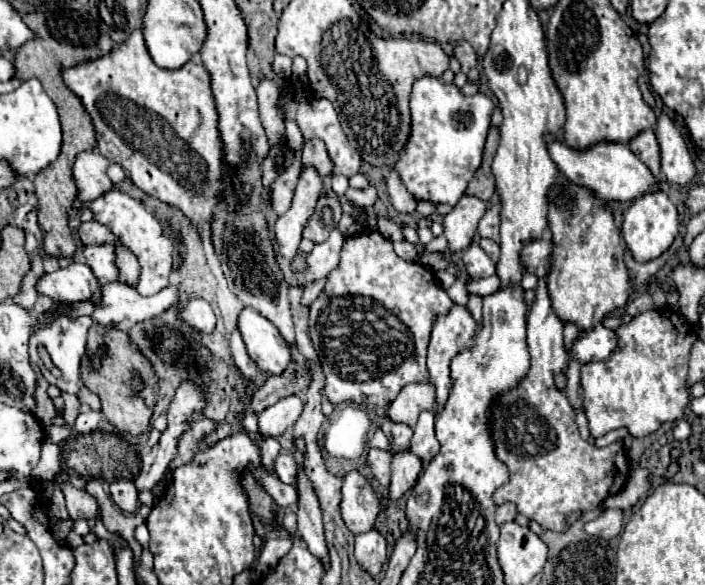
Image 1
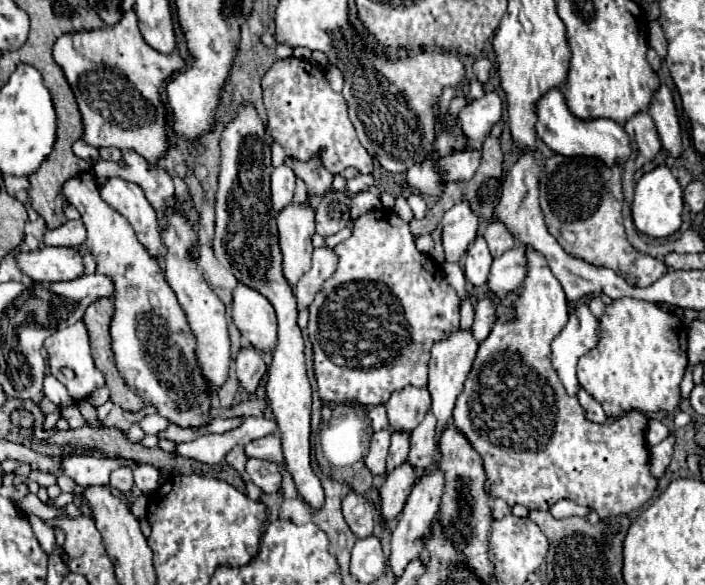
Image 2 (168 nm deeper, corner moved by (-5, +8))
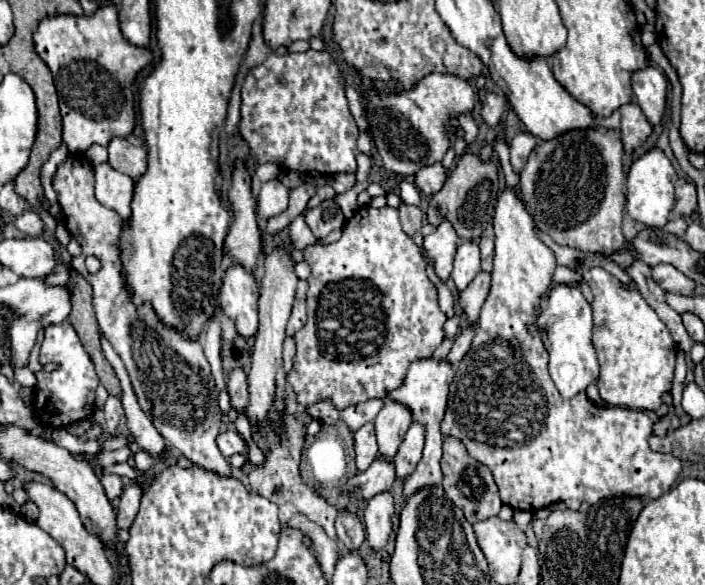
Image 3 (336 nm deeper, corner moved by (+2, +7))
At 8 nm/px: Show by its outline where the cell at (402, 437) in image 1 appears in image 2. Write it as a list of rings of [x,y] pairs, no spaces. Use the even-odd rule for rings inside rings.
[[[393,433],[387,457],[387,473],[403,465],[407,461],[407,453],[409,453],[409,433]]]

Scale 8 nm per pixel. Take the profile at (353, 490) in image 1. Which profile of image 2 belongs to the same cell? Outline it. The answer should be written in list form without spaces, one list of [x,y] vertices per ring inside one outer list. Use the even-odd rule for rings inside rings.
[[[349,491],[343,499],[343,517],[357,539],[369,537],[373,533],[373,505],[355,491]]]

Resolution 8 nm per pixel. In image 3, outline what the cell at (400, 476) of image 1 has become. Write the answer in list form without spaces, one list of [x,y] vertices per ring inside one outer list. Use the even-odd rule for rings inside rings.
[[[380,492],[368,500],[364,508],[364,526],[368,532],[368,542],[374,550],[386,546],[386,540],[392,532],[392,514],[394,514],[394,500],[390,492]]]

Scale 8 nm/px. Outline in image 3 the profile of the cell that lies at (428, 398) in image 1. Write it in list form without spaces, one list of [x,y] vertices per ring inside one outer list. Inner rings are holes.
[[[390,398],[384,400],[384,408],[378,412],[378,418],[374,422],[380,456],[392,458],[396,454],[396,450],[412,422],[414,422],[412,412],[404,404],[390,400]]]

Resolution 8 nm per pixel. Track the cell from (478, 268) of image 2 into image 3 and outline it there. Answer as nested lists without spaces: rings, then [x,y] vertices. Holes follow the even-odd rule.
[[[462,242],[458,246],[456,258],[454,258],[454,270],[452,270],[452,280],[456,288],[462,292],[474,276],[480,272],[480,248],[476,242]]]

